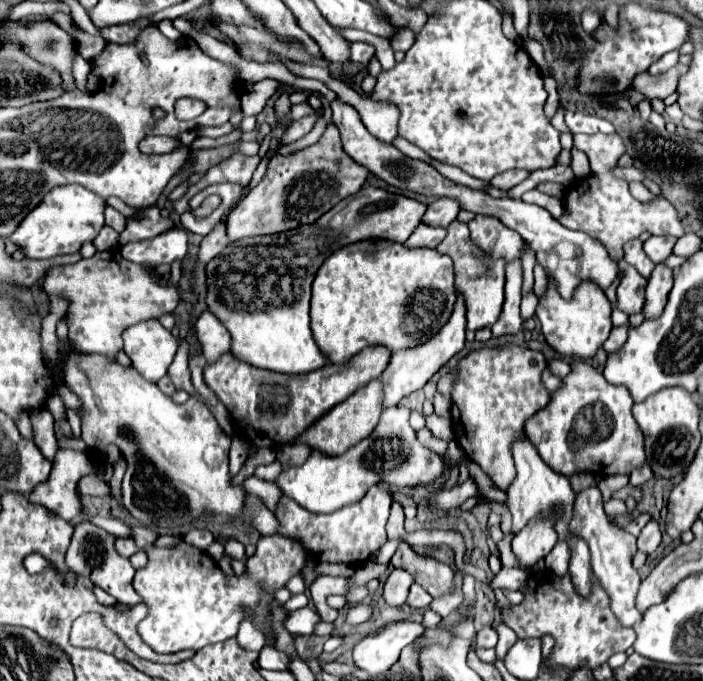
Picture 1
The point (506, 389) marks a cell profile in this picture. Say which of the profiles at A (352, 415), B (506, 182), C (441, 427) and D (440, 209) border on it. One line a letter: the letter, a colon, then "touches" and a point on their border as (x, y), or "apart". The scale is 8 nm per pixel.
A: apart
B: apart
C: touches (452, 429)
D: apart

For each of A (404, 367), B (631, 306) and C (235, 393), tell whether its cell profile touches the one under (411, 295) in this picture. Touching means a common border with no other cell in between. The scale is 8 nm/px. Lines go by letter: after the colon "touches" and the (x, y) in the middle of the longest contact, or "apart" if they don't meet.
A: touches (435, 333)
B: apart
C: touches (362, 349)

